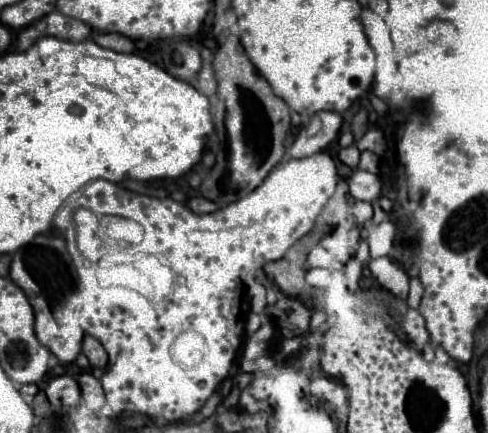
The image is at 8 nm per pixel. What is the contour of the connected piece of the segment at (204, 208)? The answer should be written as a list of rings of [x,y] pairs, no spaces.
[[[193,197],[193,199],[189,199],[189,201],[187,201],[187,207],[189,207],[193,213],[211,213],[211,211],[217,209],[217,205],[211,203],[211,201],[207,201],[205,197]]]

